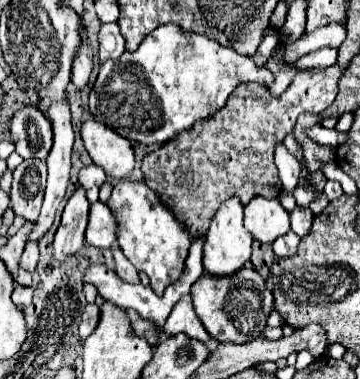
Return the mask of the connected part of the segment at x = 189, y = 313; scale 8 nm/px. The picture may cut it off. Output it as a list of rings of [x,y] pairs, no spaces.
[[[182,296],[180,302],[176,304],[176,308],[172,310],[172,314],[168,316],[166,324],[164,324],[164,332],[168,336],[176,334],[176,332],[184,332],[190,338],[196,338],[200,342],[210,342],[212,336],[208,336],[206,328],[200,324],[194,306],[192,306],[192,298],[190,296]]]

